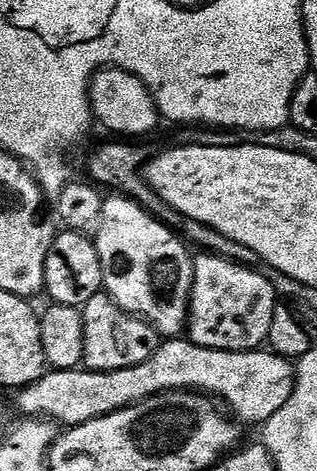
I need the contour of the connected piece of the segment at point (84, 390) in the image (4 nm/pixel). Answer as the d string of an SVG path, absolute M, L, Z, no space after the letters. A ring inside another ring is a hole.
M166 339L159 344L157 351L148 360L136 367L124 367L120 371L104 371L103 373L95 373L93 369L85 367L48 371L39 381L27 385L17 394L18 409L27 418L43 417L62 427L73 427L88 423L97 417L115 413L129 405L140 403L154 393L185 389L217 399L243 426L262 427L268 419L272 419L272 415L276 415L276 411L280 411L280 407L284 407L284 403L288 403L288 399L292 399L295 376L295 362L273 351L262 349L216 351L212 347L200 347L189 339Z

